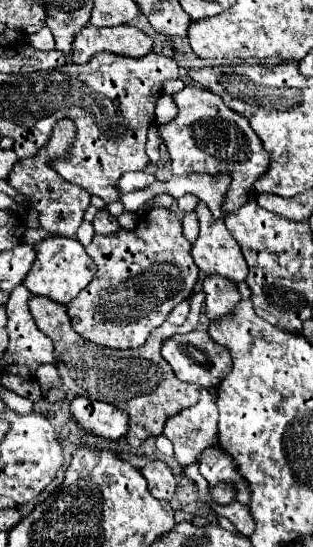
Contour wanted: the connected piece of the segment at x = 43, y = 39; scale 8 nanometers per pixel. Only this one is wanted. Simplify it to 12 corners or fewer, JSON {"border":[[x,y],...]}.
{"border":[[48,27],[26,37],[34,49],[52,51],[54,35]]}

